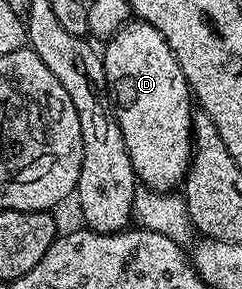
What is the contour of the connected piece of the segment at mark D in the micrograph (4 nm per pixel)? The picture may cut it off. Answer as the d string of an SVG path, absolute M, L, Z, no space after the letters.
M133 18L120 28L104 45L105 81L109 91L109 102L113 106L113 116L123 134L131 166L138 181L146 189L155 192L172 193L173 188L184 181L189 173L189 159L193 157L193 113L194 101L191 99L189 83L167 46L163 34L147 22Z

